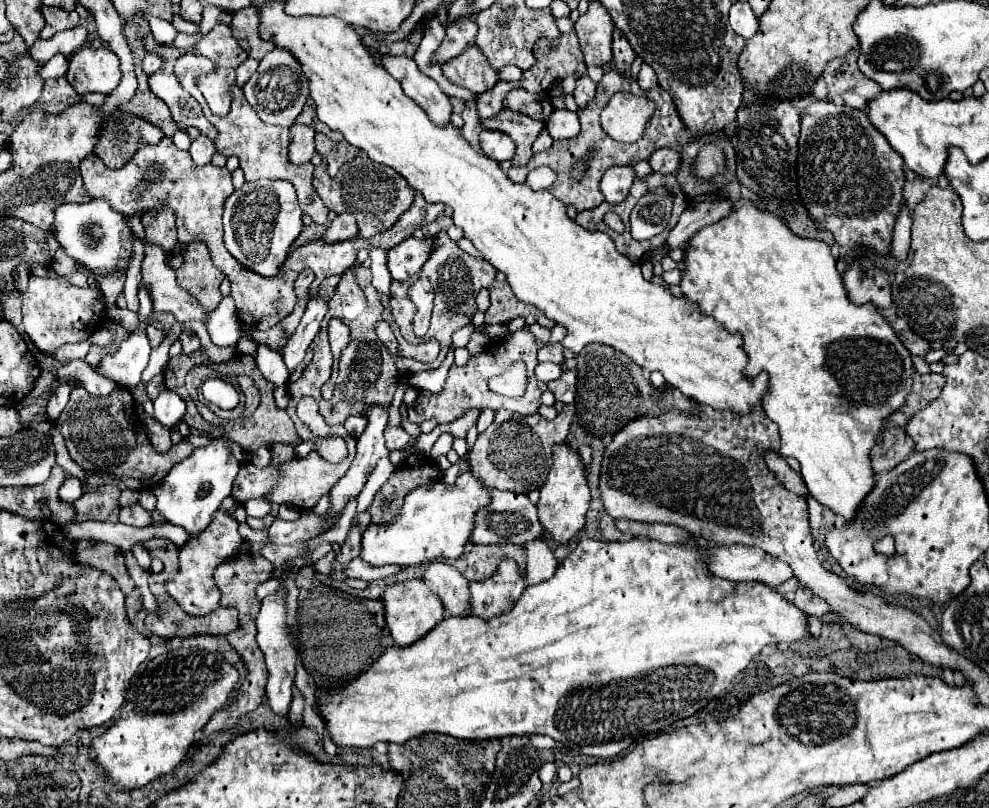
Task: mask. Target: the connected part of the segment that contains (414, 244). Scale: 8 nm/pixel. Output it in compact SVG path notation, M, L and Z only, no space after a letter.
M413 236L391 248L387 252L387 268L391 272L391 278L397 282L407 282L415 278L421 266L427 262L429 252L431 252L431 238L417 240Z

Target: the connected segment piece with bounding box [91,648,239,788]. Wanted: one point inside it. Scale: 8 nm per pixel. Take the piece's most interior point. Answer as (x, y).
(178, 692)

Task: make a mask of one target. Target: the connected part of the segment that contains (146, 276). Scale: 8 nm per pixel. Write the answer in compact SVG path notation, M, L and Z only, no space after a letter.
M143 240L145 244L145 260L143 260L143 284L149 288L153 296L155 310L165 310L175 316L177 322L207 322L209 310L203 310L199 300L183 290L177 282L175 272L165 266L165 248Z

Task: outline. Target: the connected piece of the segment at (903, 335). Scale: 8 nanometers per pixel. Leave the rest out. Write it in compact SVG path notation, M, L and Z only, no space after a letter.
M905 328L905 330L899 330L899 340L903 342L903 346L913 354L913 356L925 356L929 352L929 342L923 340L921 336L917 336L911 328Z

